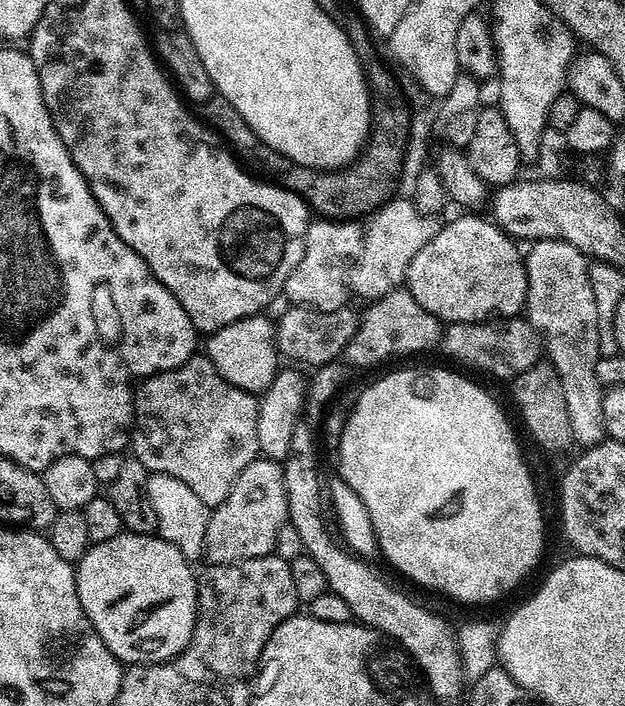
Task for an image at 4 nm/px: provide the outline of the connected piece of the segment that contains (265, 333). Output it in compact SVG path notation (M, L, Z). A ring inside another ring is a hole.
M268 314L238 318L238 322L230 322L230 326L222 326L222 330L207 337L208 360L214 362L214 370L218 370L226 382L238 386L238 390L263 394L282 367L282 355L276 344L276 327Z

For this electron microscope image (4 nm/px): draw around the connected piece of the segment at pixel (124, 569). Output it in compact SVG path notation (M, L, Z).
M125 530L119 532L114 538L110 538L110 542L92 544L82 554L80 560L76 561L74 567L76 570L78 602L82 602L82 610L88 621L94 626L98 638L102 638L102 642L110 650L110 654L114 654L117 660L128 666L134 664L165 664L167 660L172 660L184 653L190 638L194 634L194 626L196 625L196 581L198 576L195 571L192 573L193 565L184 557L182 550L178 550L178 546L166 542L159 534L143 536L137 532Z

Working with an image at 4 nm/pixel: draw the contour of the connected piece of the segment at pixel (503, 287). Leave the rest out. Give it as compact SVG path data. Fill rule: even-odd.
M460 214L457 220L452 220L449 224L445 223L441 226L438 234L434 234L434 238L430 238L430 242L426 242L426 246L422 246L422 250L418 250L418 254L414 254L414 262L410 262L406 290L418 302L418 306L422 306L422 310L434 314L437 320L448 324L478 324L481 322L495 322L501 318L519 317L525 311L527 270L525 268L525 257L516 247L518 247L517 241L509 236L507 232L503 232L491 219L485 218L483 220L480 214Z

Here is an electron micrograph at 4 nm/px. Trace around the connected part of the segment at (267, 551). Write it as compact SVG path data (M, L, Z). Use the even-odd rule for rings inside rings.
M257 458L242 470L238 482L226 494L226 498L216 508L211 509L206 526L206 542L203 559L208 564L236 564L239 560L249 560L259 556L271 556L276 551L278 530L288 523L288 499L283 467L275 460Z

